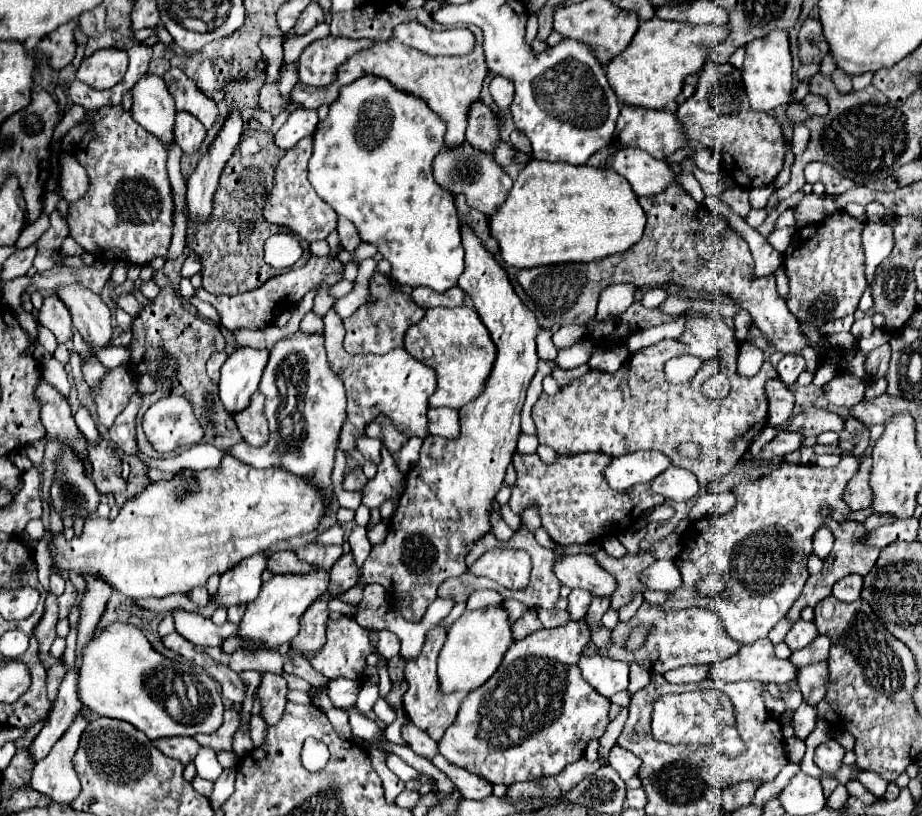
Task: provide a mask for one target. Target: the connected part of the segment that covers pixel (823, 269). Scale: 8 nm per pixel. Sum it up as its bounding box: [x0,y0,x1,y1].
[782,210,868,326]

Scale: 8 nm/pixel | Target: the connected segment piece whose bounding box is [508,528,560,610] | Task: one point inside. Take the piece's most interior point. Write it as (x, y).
(542, 592)

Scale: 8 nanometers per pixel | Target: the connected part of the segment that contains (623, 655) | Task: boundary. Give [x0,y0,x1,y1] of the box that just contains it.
[612,604,742,672]

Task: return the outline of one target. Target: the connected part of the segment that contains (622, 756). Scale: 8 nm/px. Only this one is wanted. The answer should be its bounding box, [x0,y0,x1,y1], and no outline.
[608,746,642,780]

